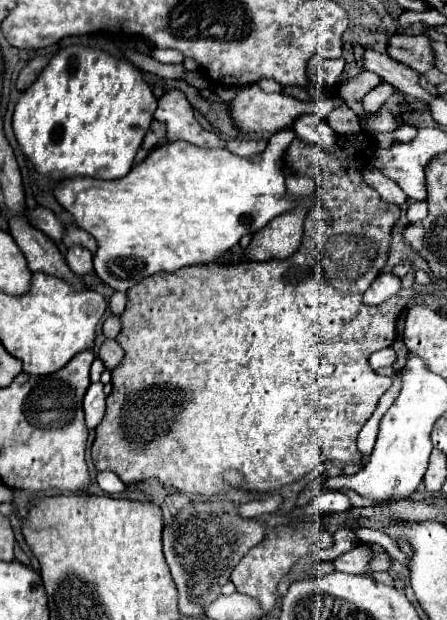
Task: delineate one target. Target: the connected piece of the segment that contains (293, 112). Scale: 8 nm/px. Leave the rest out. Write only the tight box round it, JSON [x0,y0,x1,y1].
[231,85,309,133]

